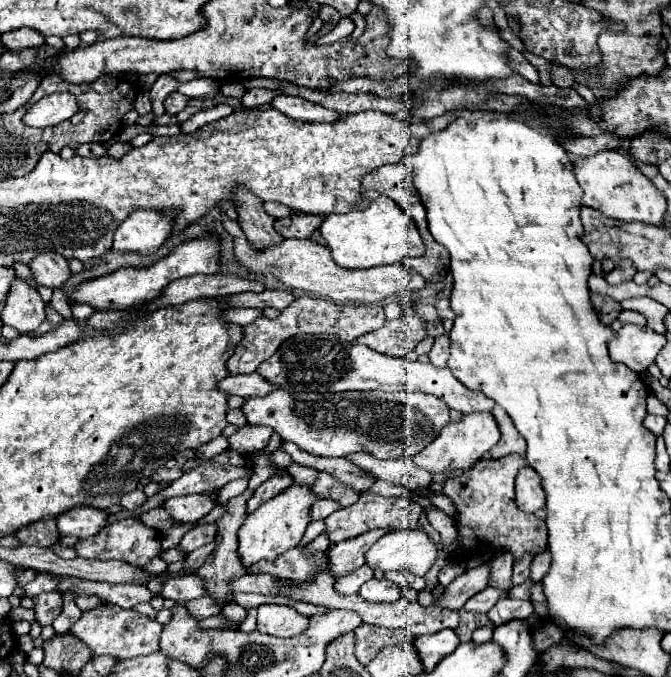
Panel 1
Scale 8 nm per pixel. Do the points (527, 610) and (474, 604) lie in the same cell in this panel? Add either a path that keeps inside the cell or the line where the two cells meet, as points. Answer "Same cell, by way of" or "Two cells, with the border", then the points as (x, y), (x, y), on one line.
Two cells, with the border (487, 613), (501, 598), (504, 598), (507, 594)

